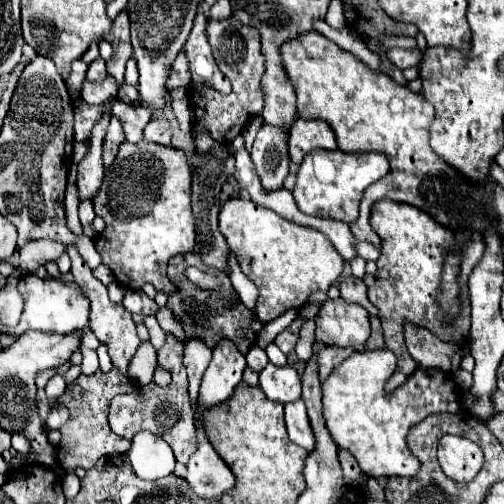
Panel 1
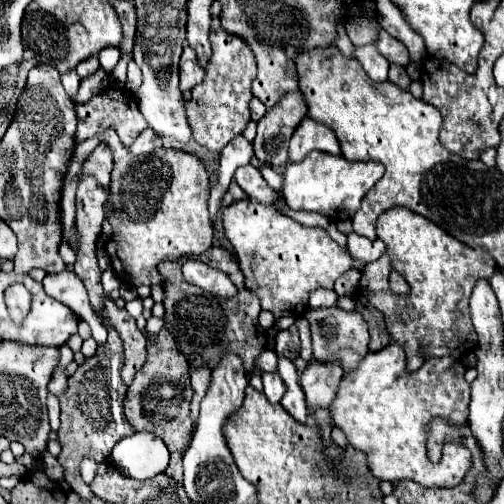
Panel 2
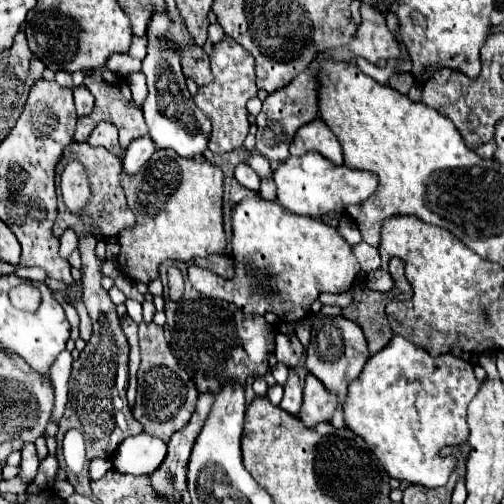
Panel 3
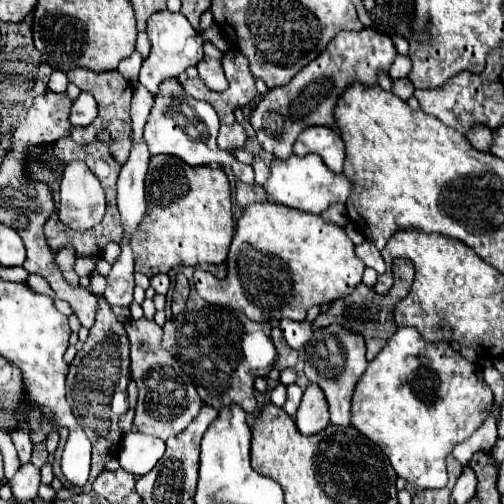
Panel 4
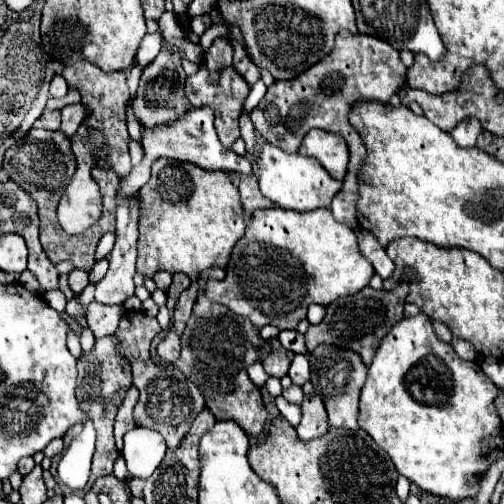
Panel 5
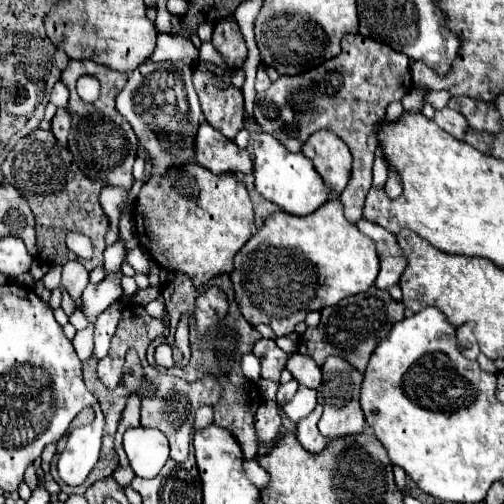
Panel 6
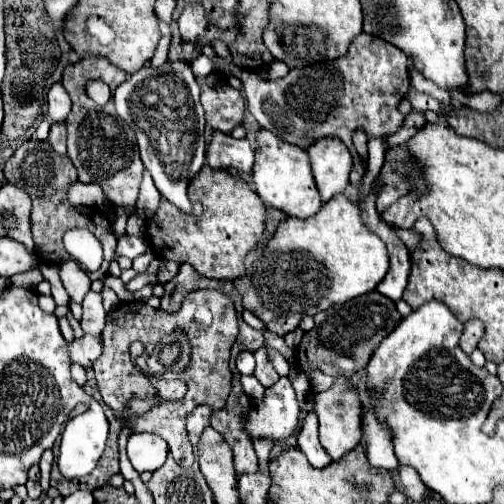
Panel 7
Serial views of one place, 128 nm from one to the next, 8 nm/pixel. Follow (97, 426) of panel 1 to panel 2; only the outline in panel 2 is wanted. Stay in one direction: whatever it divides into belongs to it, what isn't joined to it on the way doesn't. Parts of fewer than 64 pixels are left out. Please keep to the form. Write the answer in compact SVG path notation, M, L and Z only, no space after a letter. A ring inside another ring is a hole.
M100 318L100 322L108 330L108 340L104 344L98 344L96 354L86 358L84 364L78 366L78 370L68 380L68 390L58 398L62 408L62 414L60 414L62 424L58 430L58 442L62 446L62 452L58 456L58 462L64 468L64 476L70 488L84 498L88 498L92 490L88 484L82 482L80 468L78 468L80 460L92 458L96 462L104 462L110 456L114 444L134 432L134 428L128 424L124 416L126 384L122 382L122 376L120 376L124 366L122 340L106 318Z

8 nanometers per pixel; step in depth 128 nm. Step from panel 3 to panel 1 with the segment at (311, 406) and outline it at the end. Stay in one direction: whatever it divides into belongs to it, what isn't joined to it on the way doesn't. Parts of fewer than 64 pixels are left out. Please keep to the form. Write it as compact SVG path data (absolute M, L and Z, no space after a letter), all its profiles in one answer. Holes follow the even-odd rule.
M320 346L316 350L320 382L324 382L328 378L328 374L336 368L336 364L342 364L350 354L354 354L352 348L324 348L324 346Z

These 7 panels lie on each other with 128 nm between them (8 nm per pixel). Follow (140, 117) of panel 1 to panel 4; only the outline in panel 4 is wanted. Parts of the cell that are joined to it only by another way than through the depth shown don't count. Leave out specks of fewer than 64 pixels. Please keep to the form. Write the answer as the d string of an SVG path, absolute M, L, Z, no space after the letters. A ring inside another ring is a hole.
M74 68L74 70L68 70L66 76L80 90L90 92L96 98L96 102L98 102L98 116L96 116L96 120L88 128L72 128L72 134L70 134L72 140L76 144L88 144L92 140L98 140L98 132L100 130L106 130L110 134L110 142L108 142L110 154L114 156L114 160L118 164L124 164L128 160L128 152L132 148L132 144L130 144L130 128L132 128L132 124L130 124L130 100L132 100L132 86L124 80L124 76L118 70L94 72L94 70L88 70L88 68Z

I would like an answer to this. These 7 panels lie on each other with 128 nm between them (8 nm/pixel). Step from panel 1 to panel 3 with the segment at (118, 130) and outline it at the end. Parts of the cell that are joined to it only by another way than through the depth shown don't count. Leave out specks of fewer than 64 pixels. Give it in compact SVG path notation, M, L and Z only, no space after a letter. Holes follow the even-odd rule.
M74 142L70 146L70 160L72 158L84 162L88 178L92 180L92 186L98 190L98 198L94 204L94 238L98 242L108 240L110 236L118 236L122 230L132 228L136 224L136 216L126 204L126 196L124 196L124 188L122 188L122 162L120 162L120 158L102 146L94 148L86 142Z

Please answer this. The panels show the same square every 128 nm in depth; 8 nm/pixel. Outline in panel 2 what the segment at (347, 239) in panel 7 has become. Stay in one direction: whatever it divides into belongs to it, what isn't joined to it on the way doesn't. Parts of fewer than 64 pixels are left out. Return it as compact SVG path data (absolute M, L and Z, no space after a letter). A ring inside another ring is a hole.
M238 200L224 210L226 238L236 250L240 270L246 278L246 288L260 298L262 310L270 310L276 318L302 316L308 308L308 294L316 288L334 288L334 282L352 268L352 256L348 248L330 238L324 228L302 226L292 218L280 214L274 206L256 200ZM194 260L184 262L182 274L190 284L194 284L194 286L198 286L214 296L232 298L238 292L236 286L230 282L230 278L224 272L214 270L210 266L200 266L200 262L194 262Z

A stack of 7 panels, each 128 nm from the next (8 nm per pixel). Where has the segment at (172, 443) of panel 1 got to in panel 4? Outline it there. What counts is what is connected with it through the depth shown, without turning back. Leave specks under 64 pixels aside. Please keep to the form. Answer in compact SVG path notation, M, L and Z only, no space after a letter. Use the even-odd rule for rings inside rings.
M148 318L126 320L124 328L128 332L130 352L132 352L130 372L140 392L134 426L136 430L144 434L152 434L160 440L168 440L170 436L176 436L178 432L182 432L198 416L202 408L202 400L196 388L192 386L192 382L188 380L188 376L178 368L178 362L174 360L174 356L160 346L162 328L154 320L148 320Z

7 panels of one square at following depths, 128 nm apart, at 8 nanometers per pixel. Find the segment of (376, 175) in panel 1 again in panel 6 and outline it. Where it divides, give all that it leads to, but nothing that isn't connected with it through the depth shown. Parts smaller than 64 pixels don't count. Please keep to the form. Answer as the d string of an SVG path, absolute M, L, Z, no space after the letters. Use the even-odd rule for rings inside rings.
M266 132L254 136L254 178L256 190L266 200L294 216L308 216L328 200L328 190L318 178L318 172L314 170L312 162L302 152L288 152L284 144L280 144L274 136Z

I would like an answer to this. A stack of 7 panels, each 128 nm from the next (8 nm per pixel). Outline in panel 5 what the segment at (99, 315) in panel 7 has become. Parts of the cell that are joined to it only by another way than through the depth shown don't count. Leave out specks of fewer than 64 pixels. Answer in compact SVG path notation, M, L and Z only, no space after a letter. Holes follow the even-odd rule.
M136 196L132 204L116 208L116 244L110 258L110 268L106 276L94 286L94 298L100 304L124 304L126 298L134 294L134 274L136 274L136 240L138 240L138 212Z

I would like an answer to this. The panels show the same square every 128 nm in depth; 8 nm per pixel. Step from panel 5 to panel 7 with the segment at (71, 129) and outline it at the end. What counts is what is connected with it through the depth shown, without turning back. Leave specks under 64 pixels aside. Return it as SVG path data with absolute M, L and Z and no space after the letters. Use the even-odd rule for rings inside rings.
M54 124L50 128L48 142L50 142L50 146L54 148L56 154L66 156L66 128L64 128L64 124Z

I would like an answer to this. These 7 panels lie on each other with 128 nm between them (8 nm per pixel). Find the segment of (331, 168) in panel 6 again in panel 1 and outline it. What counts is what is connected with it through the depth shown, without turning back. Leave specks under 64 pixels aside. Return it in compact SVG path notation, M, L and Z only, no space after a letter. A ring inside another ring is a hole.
M304 118L294 120L294 124L290 128L290 156L292 156L292 162L298 166L302 162L302 158L310 150L316 150L316 148L338 150L336 136L334 136L332 128L322 120L304 120Z

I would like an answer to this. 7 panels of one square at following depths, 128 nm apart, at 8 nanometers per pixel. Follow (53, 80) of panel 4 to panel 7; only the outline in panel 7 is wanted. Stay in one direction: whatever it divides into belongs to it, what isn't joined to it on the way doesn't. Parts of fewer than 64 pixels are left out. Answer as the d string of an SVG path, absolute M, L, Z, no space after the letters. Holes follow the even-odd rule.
M58 82L48 92L48 120L52 124L64 122L68 114L70 114L70 96L64 90L64 86Z

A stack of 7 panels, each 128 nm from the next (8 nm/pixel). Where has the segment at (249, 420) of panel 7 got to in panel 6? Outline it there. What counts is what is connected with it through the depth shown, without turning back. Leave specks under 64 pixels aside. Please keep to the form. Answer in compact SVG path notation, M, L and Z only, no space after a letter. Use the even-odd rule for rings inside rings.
M290 380L286 384L280 384L278 388L278 394L276 394L276 402L282 406L282 404L288 404L292 398L294 398L294 392L298 388L298 382L296 380Z

